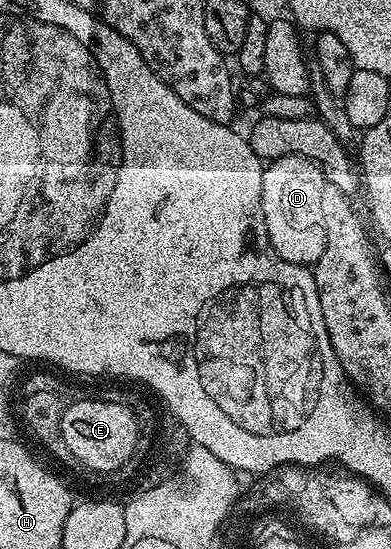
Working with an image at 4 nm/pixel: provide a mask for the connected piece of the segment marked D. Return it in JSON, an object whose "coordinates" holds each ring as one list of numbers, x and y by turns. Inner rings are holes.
{"coordinates":[[302,156,275,158,264,165,261,195,263,222,273,249,285,259,296,261,304,258,314,262,321,255,324,246,321,201,325,184,325,176,319,166]]}

